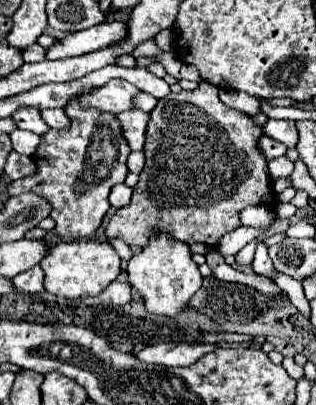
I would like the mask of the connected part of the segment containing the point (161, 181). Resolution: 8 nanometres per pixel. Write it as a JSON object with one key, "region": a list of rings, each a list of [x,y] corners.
{"region":[[[201,81],[195,91],[169,93],[159,99],[157,107],[151,111],[151,121],[147,127],[145,157],[147,163],[139,175],[139,183],[133,189],[133,199],[127,207],[115,211],[107,225],[109,239],[123,239],[125,243],[135,243],[139,247],[147,245],[149,237],[157,231],[169,233],[185,243],[203,243],[209,247],[219,247],[221,237],[237,229],[239,213],[249,205],[273,205],[275,193],[271,177],[267,173],[267,159],[259,151],[259,137],[263,127],[253,123],[251,117],[231,109],[219,101],[217,87]]]}

